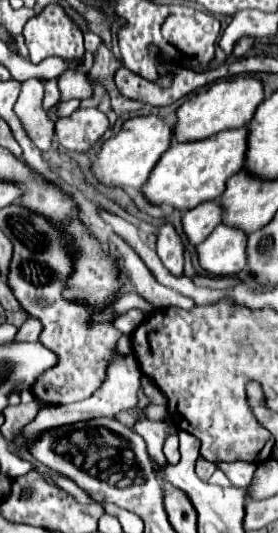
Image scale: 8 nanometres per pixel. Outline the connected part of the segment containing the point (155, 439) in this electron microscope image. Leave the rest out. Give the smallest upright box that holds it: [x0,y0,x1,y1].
[133,418,177,470]

